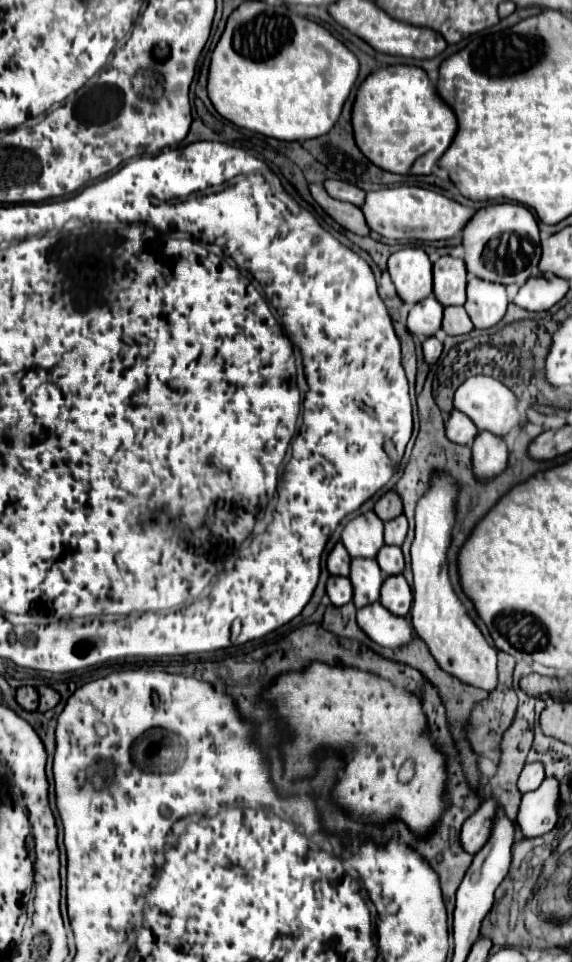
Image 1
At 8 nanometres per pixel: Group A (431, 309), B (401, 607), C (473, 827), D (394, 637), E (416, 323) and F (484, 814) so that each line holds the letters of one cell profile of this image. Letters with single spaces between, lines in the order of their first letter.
A E
B
C F
D

